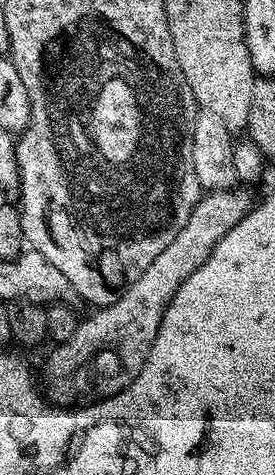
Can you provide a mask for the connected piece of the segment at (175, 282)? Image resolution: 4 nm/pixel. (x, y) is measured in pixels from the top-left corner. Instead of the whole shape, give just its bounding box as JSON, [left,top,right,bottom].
[45,188,249,400]

